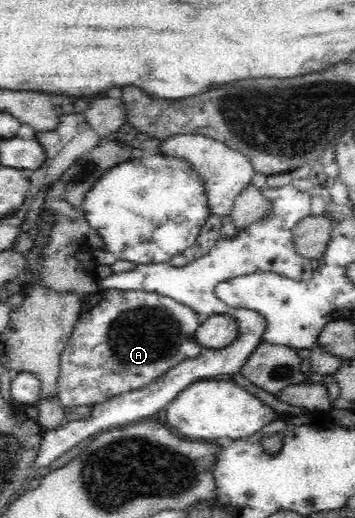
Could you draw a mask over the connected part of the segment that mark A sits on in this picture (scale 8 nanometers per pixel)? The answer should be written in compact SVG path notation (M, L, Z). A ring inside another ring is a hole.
M99 290L88 297L61 355L56 396L63 407L97 406L118 395L156 383L171 367L197 358L204 350L195 340L199 314L168 296L144 291Z

